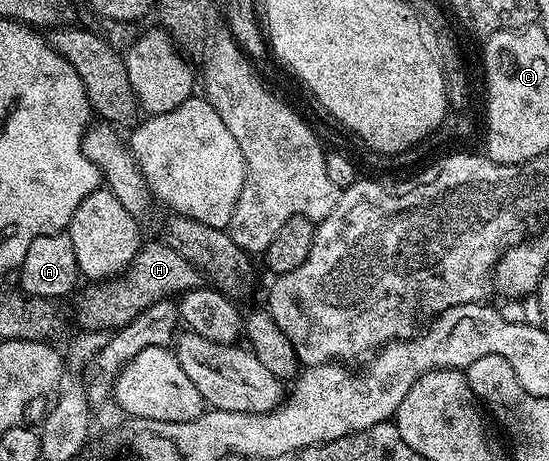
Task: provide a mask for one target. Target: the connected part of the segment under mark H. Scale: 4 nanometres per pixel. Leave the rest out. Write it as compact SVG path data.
M161 240L147 241L127 269L117 277L81 287L82 295L81 290L77 295L78 318L86 325L83 327L90 332L121 330L123 326L136 320L136 316L140 316L140 312L144 312L144 308L148 308L154 302L181 296L186 291L195 290L197 286L203 285L203 282L202 271L197 270L188 260L184 260L180 252L168 248L168 244Z

